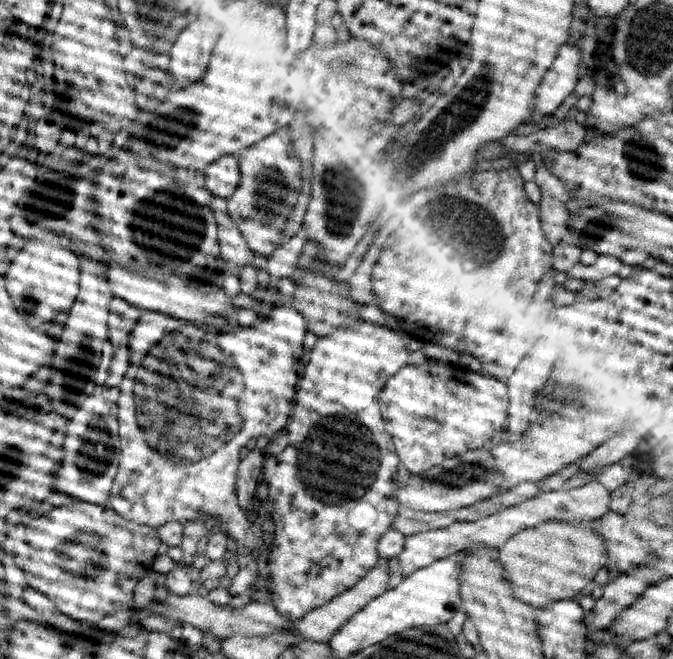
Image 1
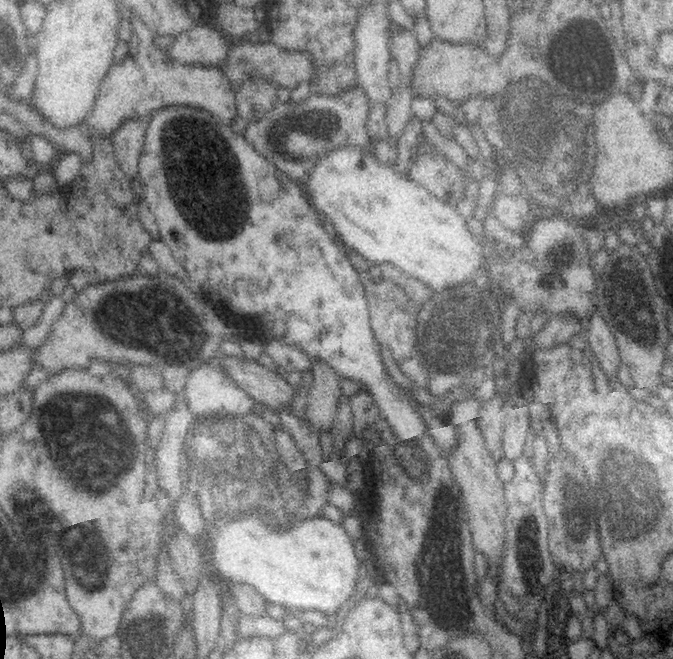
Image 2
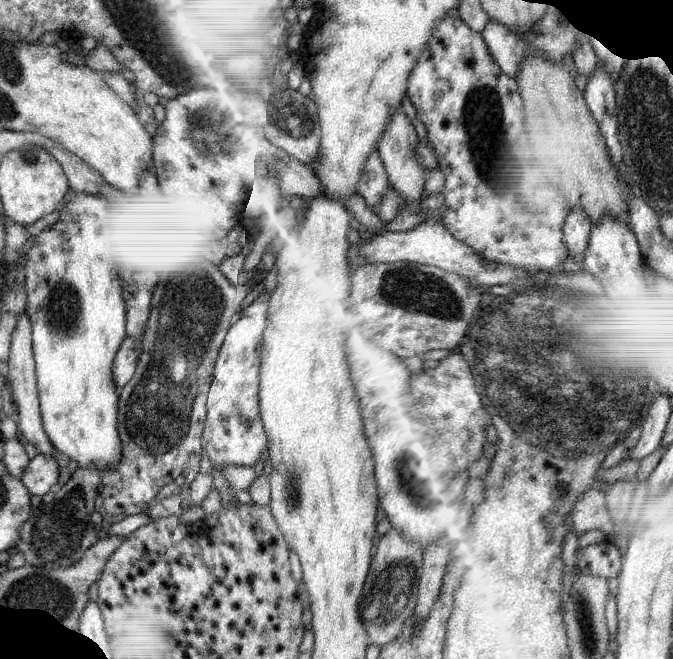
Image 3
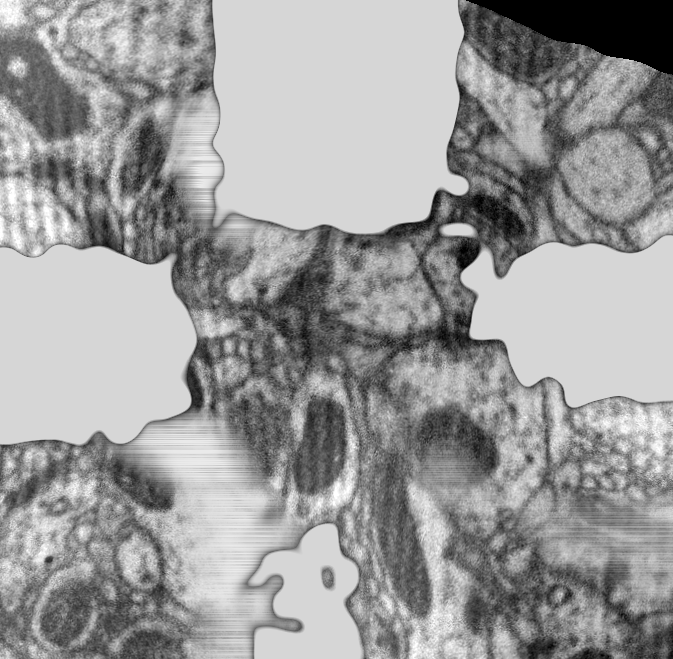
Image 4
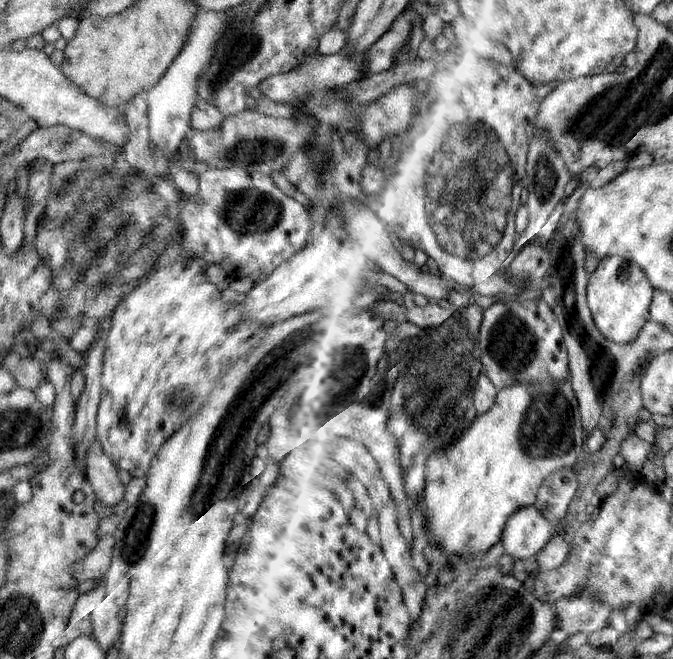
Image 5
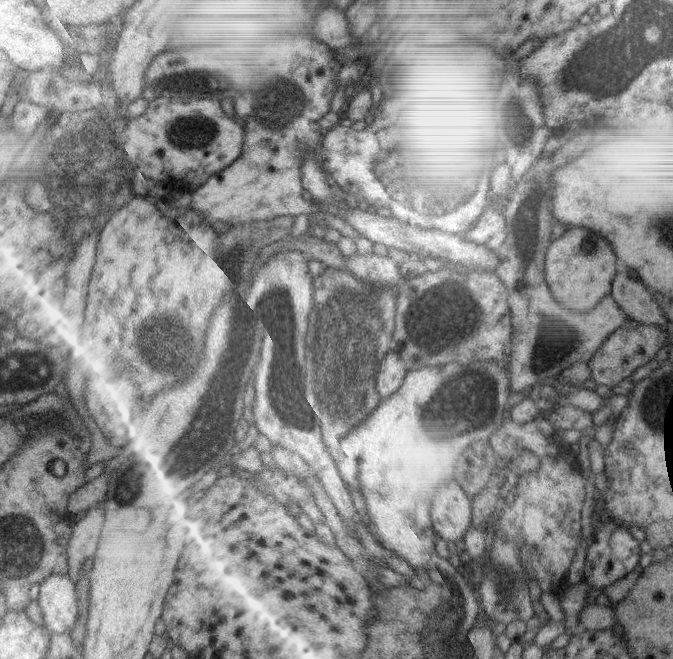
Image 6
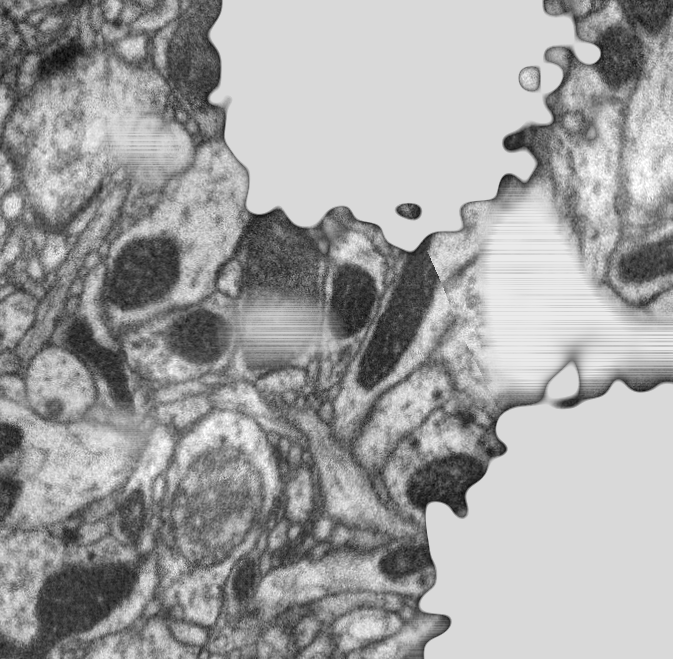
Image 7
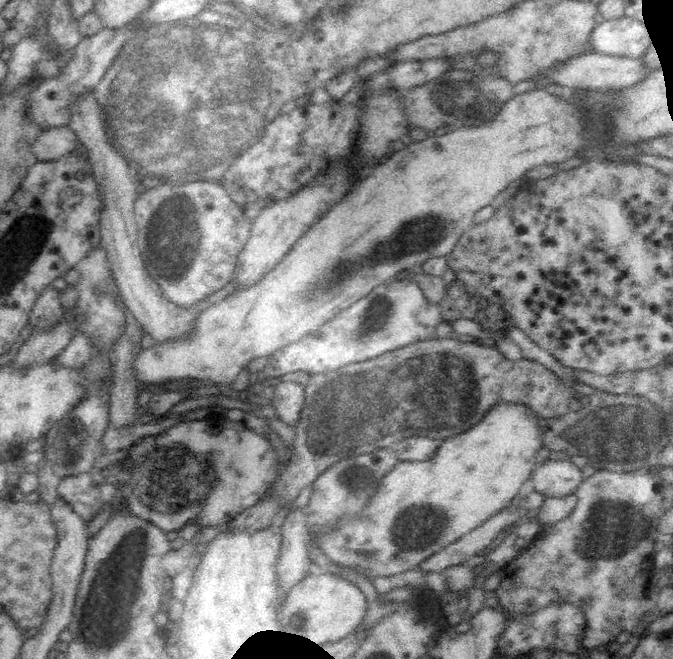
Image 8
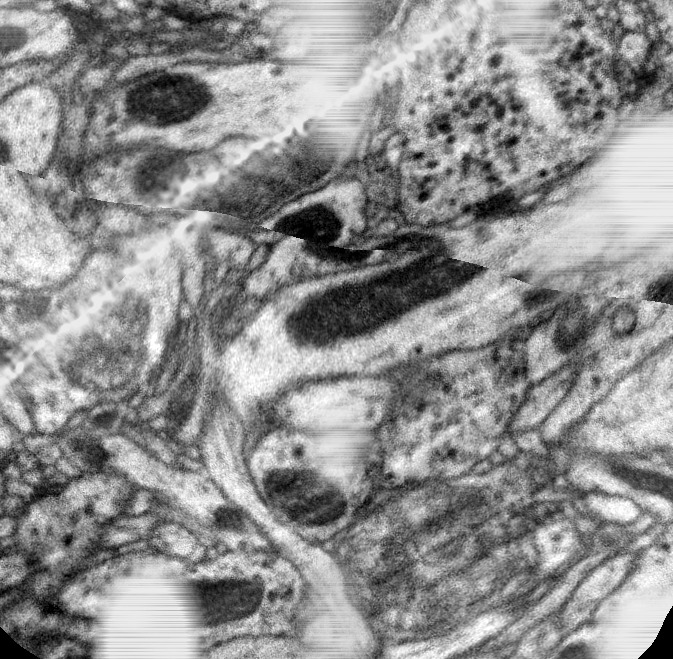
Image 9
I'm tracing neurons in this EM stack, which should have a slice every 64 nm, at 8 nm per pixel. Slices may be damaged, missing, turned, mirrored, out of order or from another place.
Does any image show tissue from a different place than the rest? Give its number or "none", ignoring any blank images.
2

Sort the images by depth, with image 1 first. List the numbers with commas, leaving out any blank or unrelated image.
1, 4, 6, 5, 7, 9, 8, 3

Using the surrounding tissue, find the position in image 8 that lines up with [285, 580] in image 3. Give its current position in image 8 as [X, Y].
[495, 219]

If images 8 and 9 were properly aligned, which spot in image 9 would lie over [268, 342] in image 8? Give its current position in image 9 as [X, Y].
[264, 321]

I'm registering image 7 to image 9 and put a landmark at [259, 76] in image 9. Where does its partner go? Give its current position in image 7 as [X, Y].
[175, 198]

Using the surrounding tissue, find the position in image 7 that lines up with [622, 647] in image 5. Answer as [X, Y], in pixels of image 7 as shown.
[94, 21]

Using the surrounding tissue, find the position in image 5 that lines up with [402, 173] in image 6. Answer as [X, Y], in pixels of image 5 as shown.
[447, 220]

